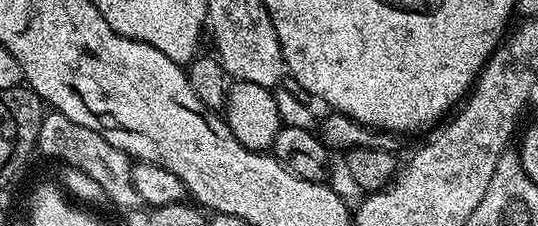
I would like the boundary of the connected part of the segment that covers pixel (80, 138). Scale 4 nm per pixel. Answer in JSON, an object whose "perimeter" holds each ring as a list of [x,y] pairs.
{"perimeter":[[[55,110],[45,115],[40,123],[39,151],[48,156],[61,156],[63,163],[85,171],[106,190],[109,201],[123,210],[136,210],[141,207],[138,190],[134,190],[132,181],[133,161],[122,150],[110,146],[106,138],[94,134],[94,130],[86,130],[86,126],[78,126],[78,122],[70,122],[62,113]]]}

